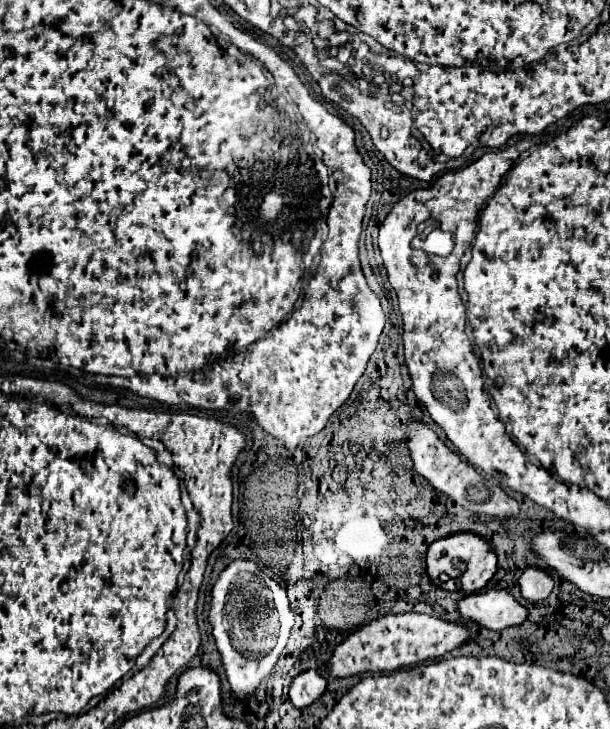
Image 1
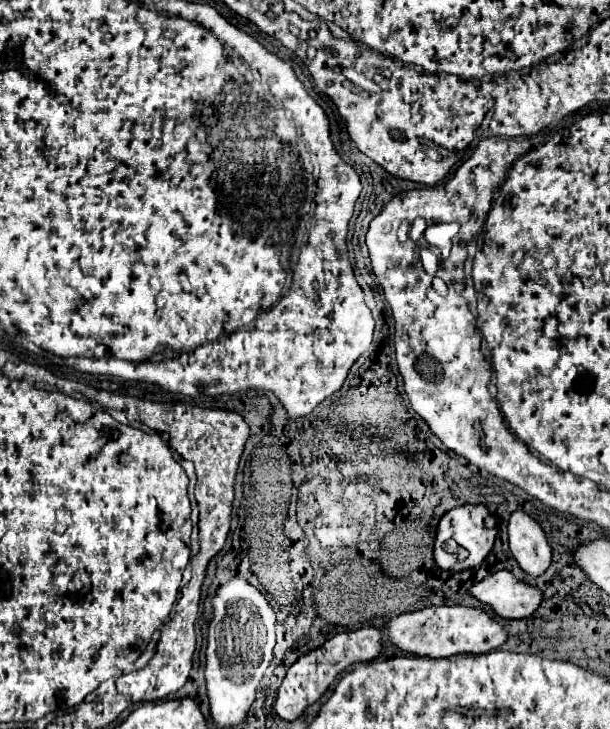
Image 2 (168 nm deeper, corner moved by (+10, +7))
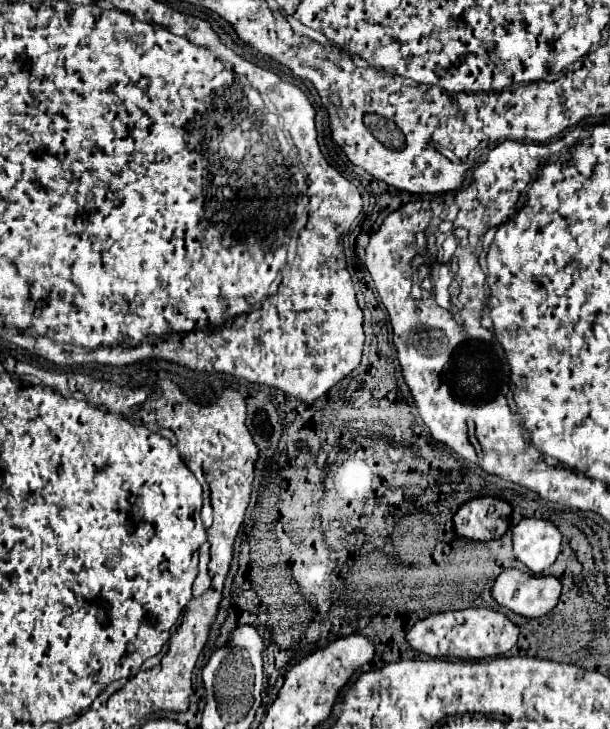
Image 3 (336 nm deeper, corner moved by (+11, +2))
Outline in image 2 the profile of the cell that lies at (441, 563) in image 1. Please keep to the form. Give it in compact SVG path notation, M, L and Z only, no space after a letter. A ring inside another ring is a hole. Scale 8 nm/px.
M461 505L455 507L451 511L447 511L441 521L439 521L439 529L437 529L437 539L435 539L435 561L441 569L455 569L455 571L463 571L463 569L471 569L477 567L493 549L493 541L499 533L499 519L495 513L491 513L485 505ZM447 539L455 539L461 547L465 547L469 551L469 557L465 561L457 561L455 553L447 553L443 549L443 543Z

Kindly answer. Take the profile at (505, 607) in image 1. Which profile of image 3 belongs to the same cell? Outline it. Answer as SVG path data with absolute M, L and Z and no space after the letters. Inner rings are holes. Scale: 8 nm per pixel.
M504 570L492 586L492 598L514 614L540 618L556 606L560 590L562 584L554 576L532 576L520 570Z

